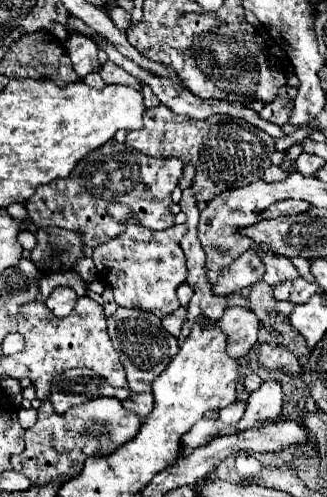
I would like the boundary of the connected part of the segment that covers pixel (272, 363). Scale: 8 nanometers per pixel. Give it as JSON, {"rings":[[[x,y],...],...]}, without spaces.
{"rings":[[[264,343],[264,345],[260,347],[260,357],[258,357],[258,361],[260,361],[260,365],[264,365],[266,369],[278,369],[278,367],[282,367],[284,371],[288,371],[288,373],[292,373],[292,375],[298,375],[298,373],[302,371],[298,359],[296,359],[292,353],[288,353],[288,351],[286,351],[282,345],[278,345],[278,343],[272,343],[272,345]]]}

